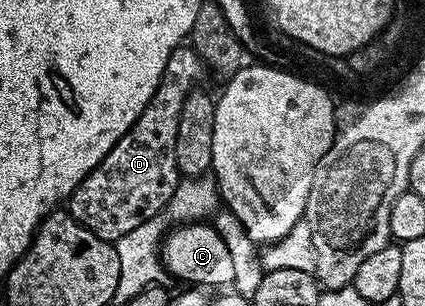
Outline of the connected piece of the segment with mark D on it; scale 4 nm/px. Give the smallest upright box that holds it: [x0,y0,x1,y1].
[66,46,206,242]

